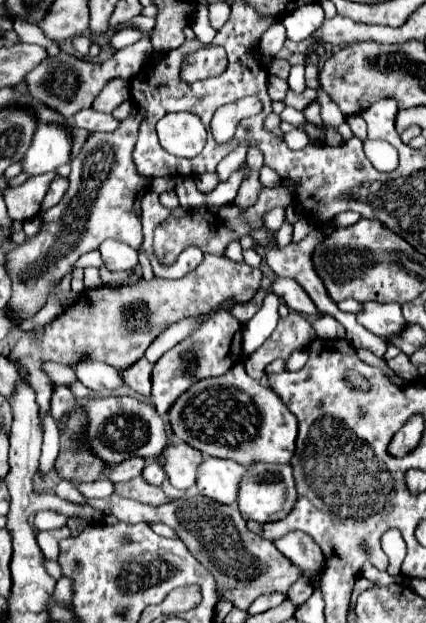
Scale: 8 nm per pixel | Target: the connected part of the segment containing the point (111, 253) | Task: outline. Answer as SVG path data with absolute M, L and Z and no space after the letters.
M113 239L103 241L99 253L105 269L109 271L127 271L137 263L137 251L131 249L127 243L119 243Z

